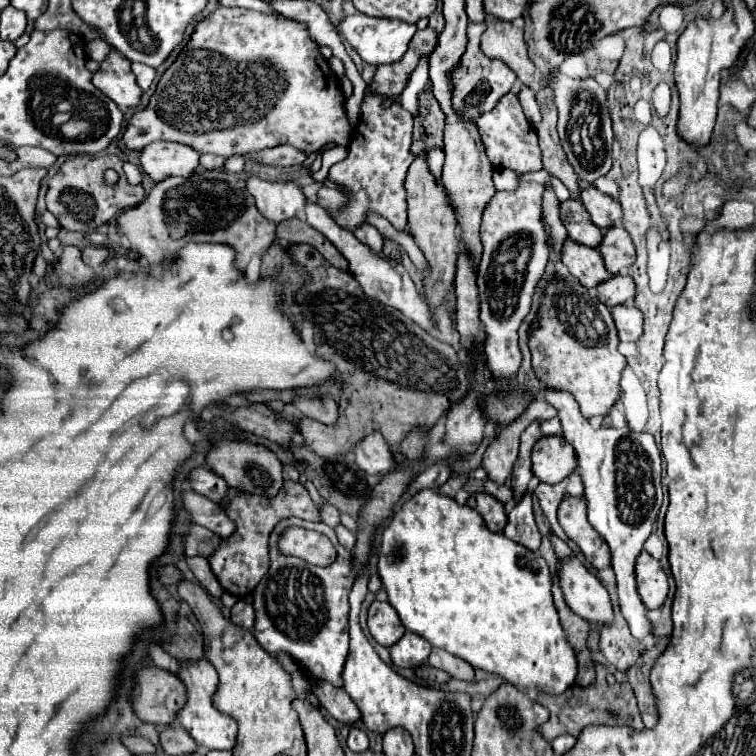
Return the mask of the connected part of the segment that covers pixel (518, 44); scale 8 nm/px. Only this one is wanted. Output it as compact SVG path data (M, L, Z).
M485 15L485 33L481 35L481 51L491 59L501 59L517 73L519 81L533 87L535 65L527 57L523 41L523 29L515 29L511 23L501 21L493 15Z

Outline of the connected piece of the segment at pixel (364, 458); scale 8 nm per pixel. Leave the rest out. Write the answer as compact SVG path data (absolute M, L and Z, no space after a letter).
M373 431L367 435L367 439L361 439L353 449L353 453L357 465L371 475L385 475L393 467L389 445L385 443L379 431Z

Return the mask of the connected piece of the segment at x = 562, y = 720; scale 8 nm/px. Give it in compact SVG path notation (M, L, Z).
M595 662L597 679L589 687L569 687L569 691L561 695L549 695L549 693L537 693L537 701L549 709L551 717L547 723L539 727L539 733L553 741L557 735L579 735L583 727L587 725L627 725L633 729L643 729L641 715L637 709L635 695L631 687L609 687L605 679L605 666Z

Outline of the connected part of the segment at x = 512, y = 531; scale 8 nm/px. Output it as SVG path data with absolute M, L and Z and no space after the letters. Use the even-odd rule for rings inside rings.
M527 491L523 499L511 509L509 513L509 523L503 529L503 535L521 543L529 551L537 551L541 543L541 535L537 531L533 511L531 511L531 493Z

